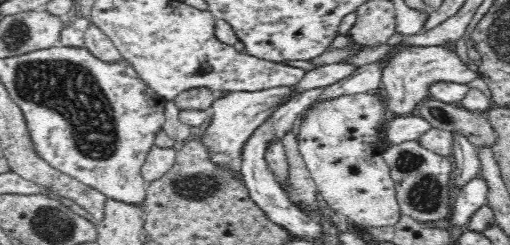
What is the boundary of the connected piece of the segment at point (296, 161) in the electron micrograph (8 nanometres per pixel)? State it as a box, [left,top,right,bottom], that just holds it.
[281,129,327,228]

